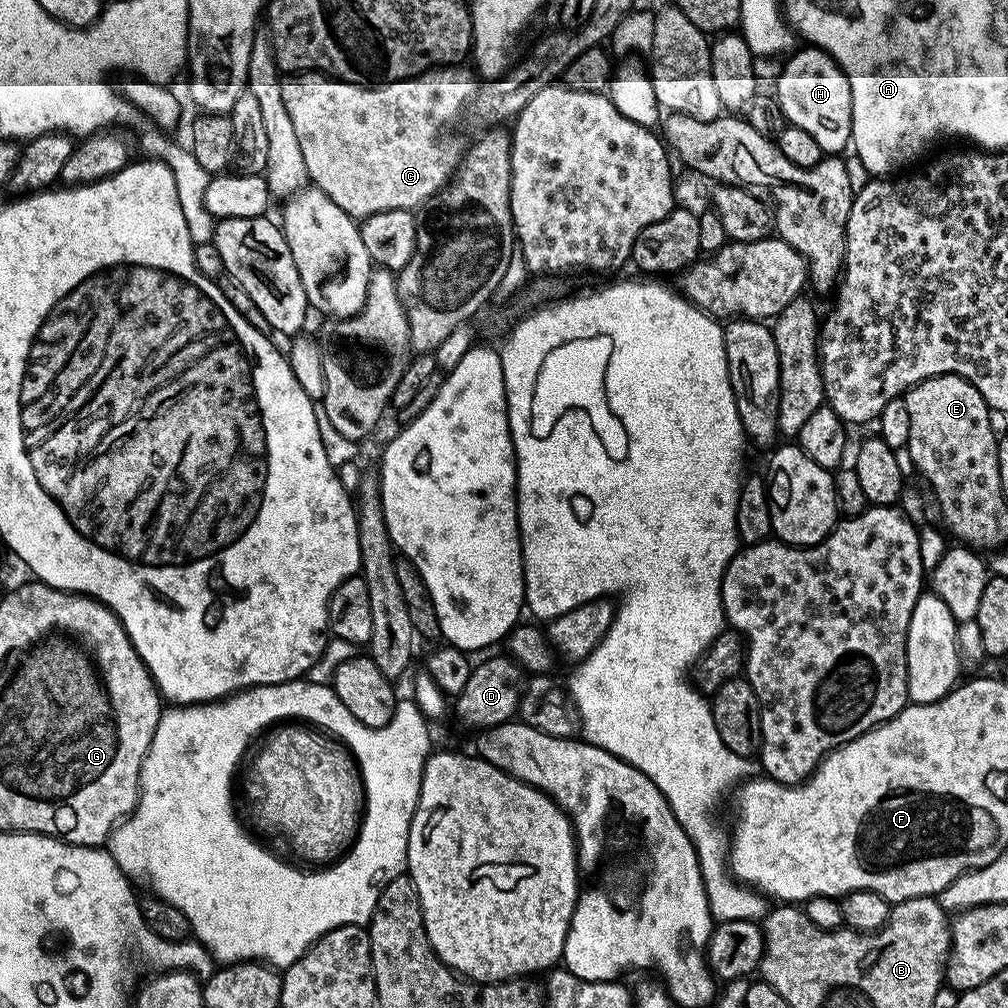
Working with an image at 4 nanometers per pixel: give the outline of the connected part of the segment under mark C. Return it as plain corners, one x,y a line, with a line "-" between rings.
437,66
421,76
375,86
351,84
318,72
302,72
281,79
282,103
298,133
309,181
353,218
373,216
382,210
419,209
456,175
466,151
459,138
448,132
455,126
460,111
469,107
478,87
473,69
464,67

